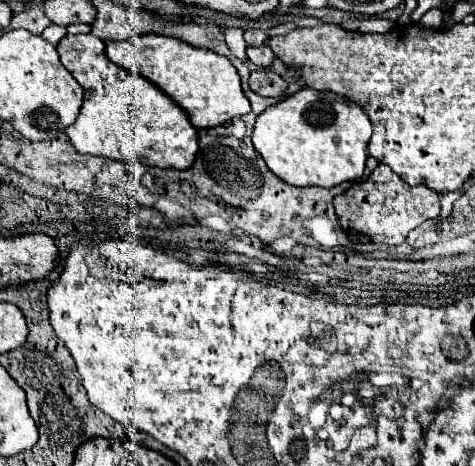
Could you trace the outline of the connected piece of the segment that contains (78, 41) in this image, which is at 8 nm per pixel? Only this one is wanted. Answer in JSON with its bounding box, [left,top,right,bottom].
[56,34,198,170]

